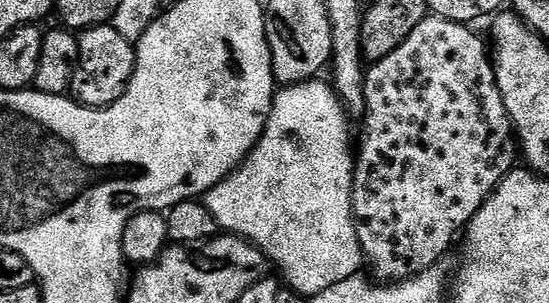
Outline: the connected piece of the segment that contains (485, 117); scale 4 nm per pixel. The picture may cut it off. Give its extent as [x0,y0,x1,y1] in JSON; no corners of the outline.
[353,17,519,284]

